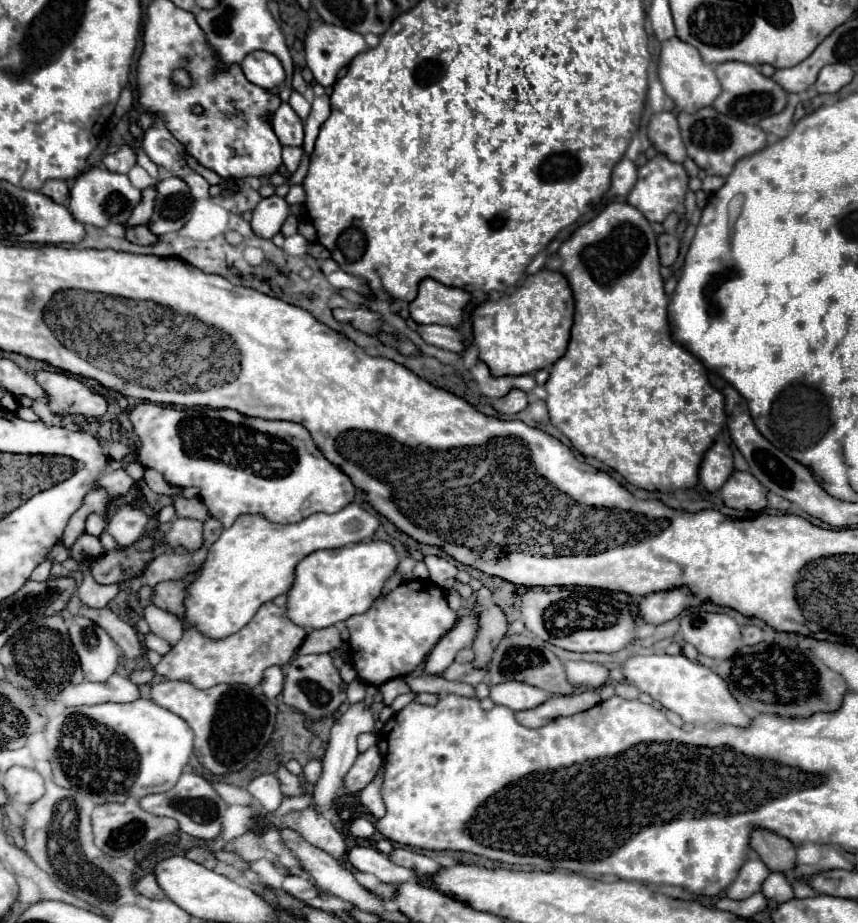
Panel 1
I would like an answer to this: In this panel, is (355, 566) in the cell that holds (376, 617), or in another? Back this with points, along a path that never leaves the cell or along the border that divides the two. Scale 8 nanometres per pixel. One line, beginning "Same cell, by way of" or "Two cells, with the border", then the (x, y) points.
Two cells, with the border (343, 624), (346, 622), (346, 619), (349, 619), (354, 615), (365, 613), (368, 609), (371, 609), (372, 605), (382, 596)

